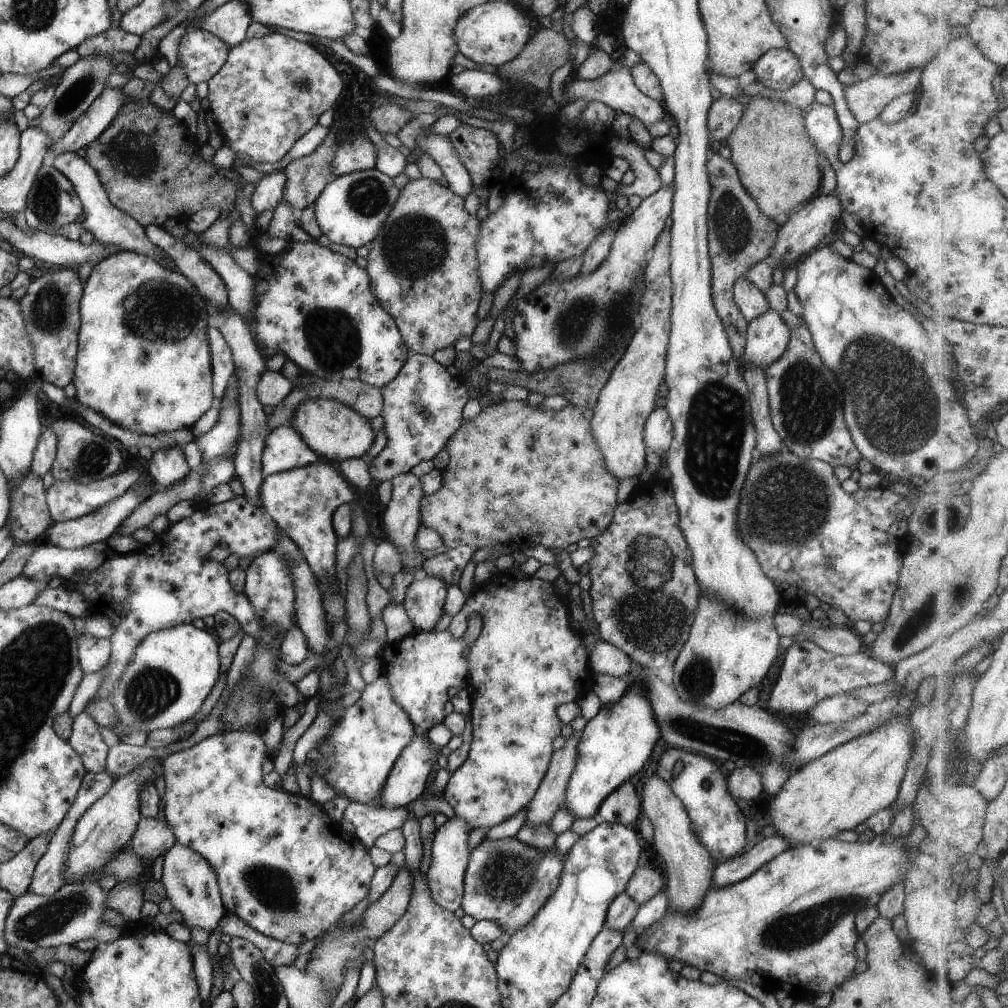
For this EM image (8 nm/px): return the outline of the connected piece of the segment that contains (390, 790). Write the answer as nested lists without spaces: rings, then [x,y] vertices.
[[[415,733],[390,768],[376,804],[395,808],[415,800],[425,790],[431,766],[437,766],[437,754],[436,748]]]

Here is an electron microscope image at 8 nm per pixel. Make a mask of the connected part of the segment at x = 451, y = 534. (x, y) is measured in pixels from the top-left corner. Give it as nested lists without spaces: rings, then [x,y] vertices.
[[[499,401],[495,404],[490,405],[489,407],[482,408],[479,412],[478,416],[472,420],[462,420],[459,428],[447,439],[447,442],[444,444],[444,448],[447,452],[449,452],[449,463],[446,467],[441,470],[442,471],[442,483],[441,486],[430,495],[424,495],[420,502],[420,525],[431,527],[435,530],[436,533],[439,533],[439,536],[442,538],[442,542],[448,544],[449,549],[459,546],[459,545],[469,545],[473,547],[475,550],[481,548],[482,546],[495,546],[495,545],[507,545],[510,546],[512,549],[518,548],[520,550],[525,549],[526,547],[533,547],[538,544],[544,546],[546,549],[550,549],[551,547],[559,547],[560,549],[564,549],[565,547],[569,546],[569,544],[575,543],[588,543],[596,534],[602,533],[603,530],[609,526],[609,523],[612,519],[612,512],[616,507],[615,503],[615,492],[617,492],[617,485],[618,480],[606,469],[604,458],[602,457],[601,451],[598,449],[596,442],[594,441],[590,422],[587,421],[583,415],[582,411],[578,409],[576,406],[573,406],[571,403],[568,403],[560,410],[542,410],[542,406],[532,407],[527,406],[524,401]]]

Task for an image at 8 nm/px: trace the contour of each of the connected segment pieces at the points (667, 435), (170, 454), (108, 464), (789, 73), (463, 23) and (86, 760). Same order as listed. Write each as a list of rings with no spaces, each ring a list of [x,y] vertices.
[[[662,405],[655,407],[645,419],[642,432],[644,451],[654,452],[661,457],[672,439],[672,422]]]
[[[183,445],[156,448],[147,462],[147,474],[156,488],[165,488],[171,483],[186,477],[189,467],[183,454]]]
[[[64,417],[55,419],[50,427],[56,434],[56,455],[50,468],[55,481],[73,478],[79,483],[87,484],[105,478],[123,466],[123,458],[117,448],[119,442],[115,439],[105,437],[103,434],[95,434],[79,422]]]
[[[787,48],[764,52],[751,68],[758,82],[771,90],[787,90],[803,78],[798,58]]]
[[[489,1],[474,6],[463,13],[455,23],[453,34],[458,52],[463,54],[465,58],[477,64],[492,64],[493,66],[498,66],[509,62],[521,52],[521,49],[530,38],[529,30],[531,30],[533,25],[535,25],[535,21],[531,16],[525,12],[525,9],[521,10],[519,6],[515,6],[514,2]]]
[[[85,711],[74,716],[66,741],[79,757],[87,773],[105,771],[108,747],[99,735],[96,722]]]

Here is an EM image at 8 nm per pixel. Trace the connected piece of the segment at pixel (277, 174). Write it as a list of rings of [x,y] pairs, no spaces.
[[[283,170],[271,171],[264,174],[254,184],[250,194],[251,206],[256,216],[264,210],[273,210],[279,201],[282,200],[286,176]]]

